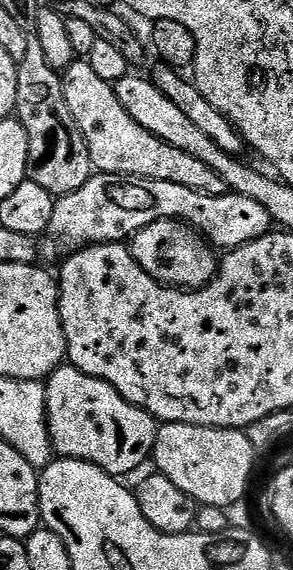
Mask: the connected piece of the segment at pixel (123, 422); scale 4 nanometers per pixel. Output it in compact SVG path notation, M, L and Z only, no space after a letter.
M63 363L55 368L51 376L47 377L44 384L46 390L46 418L50 430L50 442L53 453L66 460L85 460L98 466L106 474L117 478L125 478L135 468L140 468L144 463L149 463L150 457L156 451L156 430L158 421L146 410L126 402L110 382L102 378L94 378L73 364Z

